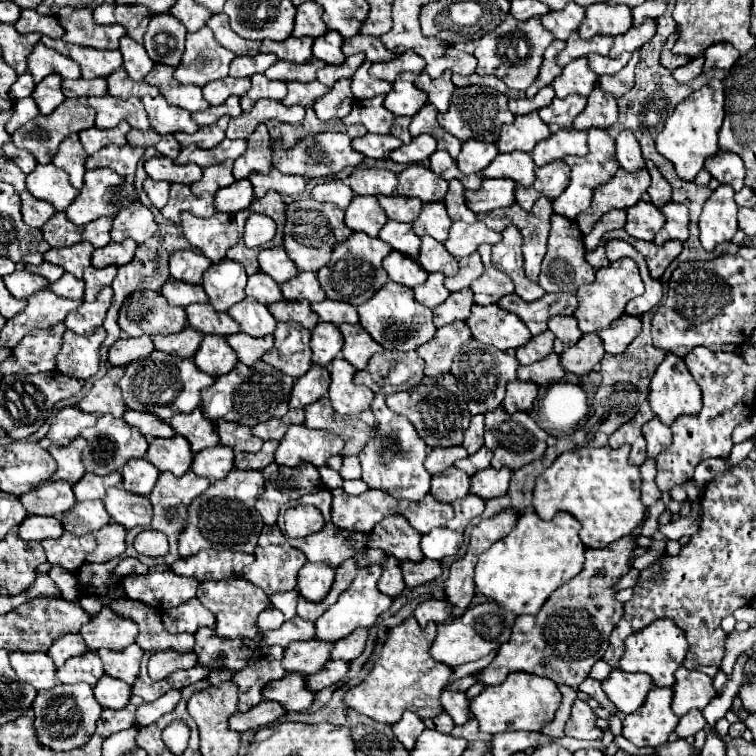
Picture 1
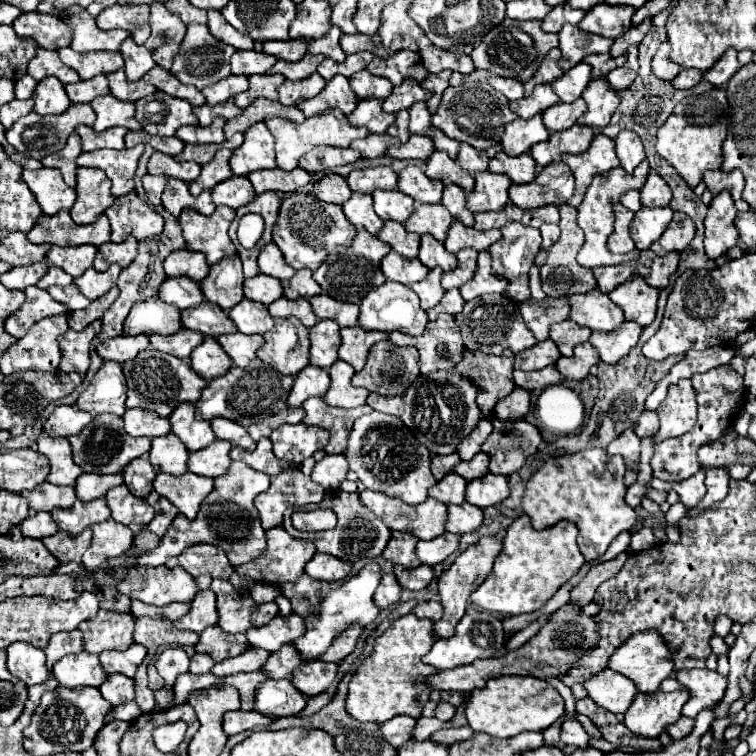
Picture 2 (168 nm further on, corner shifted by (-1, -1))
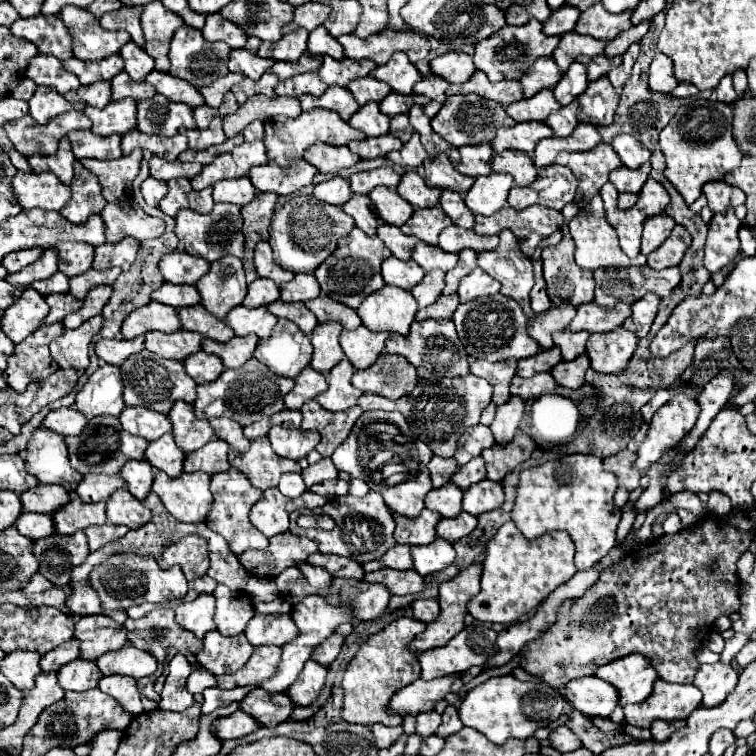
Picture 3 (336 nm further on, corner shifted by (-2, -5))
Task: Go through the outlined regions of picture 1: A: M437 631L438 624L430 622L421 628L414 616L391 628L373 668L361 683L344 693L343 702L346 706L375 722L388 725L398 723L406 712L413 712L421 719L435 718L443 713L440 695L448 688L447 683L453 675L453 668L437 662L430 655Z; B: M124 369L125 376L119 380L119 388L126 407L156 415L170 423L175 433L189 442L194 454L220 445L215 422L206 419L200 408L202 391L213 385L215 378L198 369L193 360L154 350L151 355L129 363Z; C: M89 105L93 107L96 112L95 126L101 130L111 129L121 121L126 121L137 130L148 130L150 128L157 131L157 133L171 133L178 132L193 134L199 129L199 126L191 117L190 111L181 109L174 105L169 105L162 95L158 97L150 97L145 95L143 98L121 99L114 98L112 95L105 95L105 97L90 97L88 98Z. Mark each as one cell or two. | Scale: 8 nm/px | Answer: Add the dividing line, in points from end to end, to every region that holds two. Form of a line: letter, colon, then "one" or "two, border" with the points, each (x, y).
A: one
B: two, border (199, 408), (188, 412), (179, 412), (168, 422)
C: two, border (142, 98), (141, 101), (150, 127)

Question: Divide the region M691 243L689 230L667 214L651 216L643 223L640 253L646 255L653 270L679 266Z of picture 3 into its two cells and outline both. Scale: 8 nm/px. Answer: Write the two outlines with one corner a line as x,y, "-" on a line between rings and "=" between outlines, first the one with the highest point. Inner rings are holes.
664,213
647,218
643,223
640,253
649,255
657,250
671,235
671,231
675,226
675,220
=
676,224
667,240
657,250
646,255
648,267
653,270
664,270
672,266
679,266
691,243
692,236
689,230

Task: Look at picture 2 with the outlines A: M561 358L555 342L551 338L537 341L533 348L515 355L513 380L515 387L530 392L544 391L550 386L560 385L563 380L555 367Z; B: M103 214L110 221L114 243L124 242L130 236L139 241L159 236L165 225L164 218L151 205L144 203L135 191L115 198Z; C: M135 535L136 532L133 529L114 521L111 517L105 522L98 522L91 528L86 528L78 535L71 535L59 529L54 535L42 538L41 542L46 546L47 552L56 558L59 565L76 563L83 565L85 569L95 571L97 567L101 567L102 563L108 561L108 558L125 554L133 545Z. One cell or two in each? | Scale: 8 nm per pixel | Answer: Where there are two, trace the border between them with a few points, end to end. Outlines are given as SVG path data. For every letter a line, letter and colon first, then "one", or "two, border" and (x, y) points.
A: two, border (554, 365), (545, 365), (539, 369), (530, 370), (515, 369)
B: one
C: two, border (91, 528), (91, 541), (81, 556), (82, 564)

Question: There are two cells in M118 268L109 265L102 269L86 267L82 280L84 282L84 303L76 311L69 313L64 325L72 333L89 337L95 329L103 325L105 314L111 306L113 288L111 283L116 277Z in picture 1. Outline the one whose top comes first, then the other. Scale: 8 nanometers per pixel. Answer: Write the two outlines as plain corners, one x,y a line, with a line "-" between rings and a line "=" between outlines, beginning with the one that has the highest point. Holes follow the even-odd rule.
109,265
102,269
92,266
86,267
82,280
84,282
84,302
95,301
97,294
103,287
111,286
113,278
116,277
118,268
=
110,286
103,287
100,293
97,294
95,301
84,302
79,309
69,313
64,321
66,329
70,329
72,333
83,337
92,335
95,329
103,325
112,298
113,288

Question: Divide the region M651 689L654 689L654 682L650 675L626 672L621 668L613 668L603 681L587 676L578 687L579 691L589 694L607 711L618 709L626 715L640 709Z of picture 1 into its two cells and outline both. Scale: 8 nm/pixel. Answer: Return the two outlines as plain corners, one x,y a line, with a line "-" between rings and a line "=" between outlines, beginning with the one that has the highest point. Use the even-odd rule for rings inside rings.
613,668
607,679
602,681
602,691
614,703
614,708
626,715
640,709
651,689
654,689
654,682
650,675
626,672
621,668
=
587,676
584,682
578,687
578,690
583,691
586,694
589,694
593,699
596,699
596,701
598,701
604,709
607,709
607,711
613,712
615,710
614,703
610,701
607,694
605,694
605,691
602,691
602,681
597,681
597,679
592,679

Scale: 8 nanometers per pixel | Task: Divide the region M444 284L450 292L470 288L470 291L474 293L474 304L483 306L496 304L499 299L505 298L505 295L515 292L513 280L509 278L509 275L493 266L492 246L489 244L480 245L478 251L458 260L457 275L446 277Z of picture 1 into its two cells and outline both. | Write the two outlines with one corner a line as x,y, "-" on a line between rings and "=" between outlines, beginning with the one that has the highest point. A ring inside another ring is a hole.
480,245
478,253
482,257
484,270
481,277
470,285
470,291
474,293
474,304
496,304
499,299
505,298
505,295
514,294
513,280
493,266
492,246
=
475,251
475,253
458,260
457,275
446,277
444,280
445,287
450,292
468,289
472,283
481,277
483,270
482,257
478,251

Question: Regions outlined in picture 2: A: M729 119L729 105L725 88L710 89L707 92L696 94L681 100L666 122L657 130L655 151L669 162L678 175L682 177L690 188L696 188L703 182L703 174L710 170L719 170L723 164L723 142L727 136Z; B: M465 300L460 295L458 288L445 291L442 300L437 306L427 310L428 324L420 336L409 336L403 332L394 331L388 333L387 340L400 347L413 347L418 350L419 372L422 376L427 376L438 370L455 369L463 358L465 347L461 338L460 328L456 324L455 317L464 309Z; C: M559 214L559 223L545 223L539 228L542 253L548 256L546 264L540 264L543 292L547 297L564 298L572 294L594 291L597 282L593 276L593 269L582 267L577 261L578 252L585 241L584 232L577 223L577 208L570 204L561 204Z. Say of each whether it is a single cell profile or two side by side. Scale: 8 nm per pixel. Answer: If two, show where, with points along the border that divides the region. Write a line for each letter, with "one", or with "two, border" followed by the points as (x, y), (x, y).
A: one
B: two, border (454, 317), (450, 313), (442, 312), (433, 321), (428, 321)
C: two, border (559, 223), (560, 233), (558, 238), (547, 248), (546, 252)

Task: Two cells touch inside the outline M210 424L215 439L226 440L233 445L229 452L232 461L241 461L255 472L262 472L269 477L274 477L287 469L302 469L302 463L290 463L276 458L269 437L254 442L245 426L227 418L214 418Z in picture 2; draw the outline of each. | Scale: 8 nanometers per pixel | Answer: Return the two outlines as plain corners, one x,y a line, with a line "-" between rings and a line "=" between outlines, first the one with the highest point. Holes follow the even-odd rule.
214,418
210,421
214,431
215,439
226,440
233,447
244,448
244,450
254,451
257,442
252,440
245,426
228,420
227,418
=
269,437
261,438
254,451
233,447
229,453
232,461
241,461
247,464
249,468
254,469
255,472
262,472
269,477
274,477
287,469
302,469
302,463
290,463
276,458

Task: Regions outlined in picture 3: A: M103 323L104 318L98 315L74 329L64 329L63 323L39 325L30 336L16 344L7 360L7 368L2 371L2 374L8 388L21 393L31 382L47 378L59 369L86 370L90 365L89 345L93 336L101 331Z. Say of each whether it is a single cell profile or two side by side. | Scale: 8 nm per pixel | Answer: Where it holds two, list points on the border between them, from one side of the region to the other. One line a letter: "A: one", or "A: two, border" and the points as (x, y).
A: two, border (64, 329), (49, 345), (50, 356), (60, 368)

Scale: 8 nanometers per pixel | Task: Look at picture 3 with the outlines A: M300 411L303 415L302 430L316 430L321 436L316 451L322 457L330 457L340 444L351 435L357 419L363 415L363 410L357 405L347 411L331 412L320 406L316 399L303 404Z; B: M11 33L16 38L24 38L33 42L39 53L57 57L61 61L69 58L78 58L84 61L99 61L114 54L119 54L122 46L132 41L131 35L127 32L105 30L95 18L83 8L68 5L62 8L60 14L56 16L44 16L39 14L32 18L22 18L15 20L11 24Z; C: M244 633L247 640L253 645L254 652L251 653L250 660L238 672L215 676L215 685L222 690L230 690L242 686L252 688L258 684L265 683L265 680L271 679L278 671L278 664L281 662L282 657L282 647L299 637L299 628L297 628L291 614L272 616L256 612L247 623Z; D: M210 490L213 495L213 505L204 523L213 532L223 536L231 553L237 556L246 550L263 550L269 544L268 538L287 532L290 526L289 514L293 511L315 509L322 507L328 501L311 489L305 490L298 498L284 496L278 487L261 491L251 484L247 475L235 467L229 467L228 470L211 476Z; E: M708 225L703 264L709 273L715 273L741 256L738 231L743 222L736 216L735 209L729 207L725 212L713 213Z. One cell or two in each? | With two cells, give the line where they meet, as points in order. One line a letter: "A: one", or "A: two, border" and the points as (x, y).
A: one
B: two, border (57, 16), (70, 33), (73, 56)
C: two, border (254, 647), (266, 644), (281, 647)
D: two, border (263, 491), (250, 507), (248, 516), (249, 520), (267, 539)
E: one

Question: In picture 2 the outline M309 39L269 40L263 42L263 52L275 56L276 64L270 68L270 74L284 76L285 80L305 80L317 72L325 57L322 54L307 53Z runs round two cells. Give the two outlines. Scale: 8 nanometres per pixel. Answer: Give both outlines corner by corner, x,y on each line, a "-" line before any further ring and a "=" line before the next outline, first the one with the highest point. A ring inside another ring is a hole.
309,39
269,40
263,42
263,52
286,62
296,62
307,54
=
307,53
296,62
277,59
276,64
270,68
269,73
282,75
285,80
305,80
306,77
313,75
313,72
317,72
318,66
324,60
325,57
322,54
310,53

